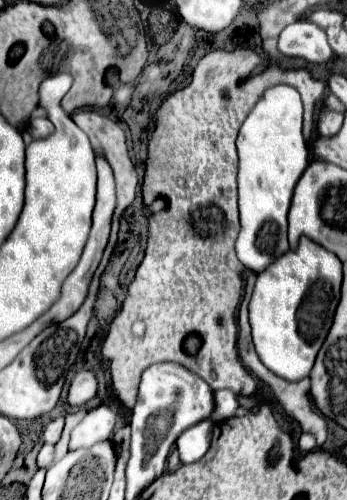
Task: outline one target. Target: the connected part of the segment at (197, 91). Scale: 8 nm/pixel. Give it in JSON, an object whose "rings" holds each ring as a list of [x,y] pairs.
{"rings":[[[252,49],[236,51],[210,51],[206,53],[196,69],[192,81],[180,91],[170,93],[156,111],[156,127],[148,137],[148,157],[142,181],[142,203],[148,207],[154,199],[164,197],[166,209],[148,217],[148,245],[144,261],[138,265],[134,281],[128,285],[122,309],[110,321],[102,355],[112,375],[112,391],[116,399],[132,409],[138,395],[140,375],[146,367],[162,361],[174,361],[190,371],[196,371],[214,391],[232,389],[236,395],[252,395],[256,389],[254,377],[244,369],[236,351],[236,309],[242,295],[242,269],[244,265],[236,259],[234,241],[238,237],[238,195],[236,195],[236,135],[252,111],[256,101],[268,87],[286,83],[300,91],[306,113],[306,137],[312,137],[316,101],[324,95],[324,81],[312,81],[306,69],[280,69],[270,65],[264,73],[252,75],[254,67],[264,59]]]}

